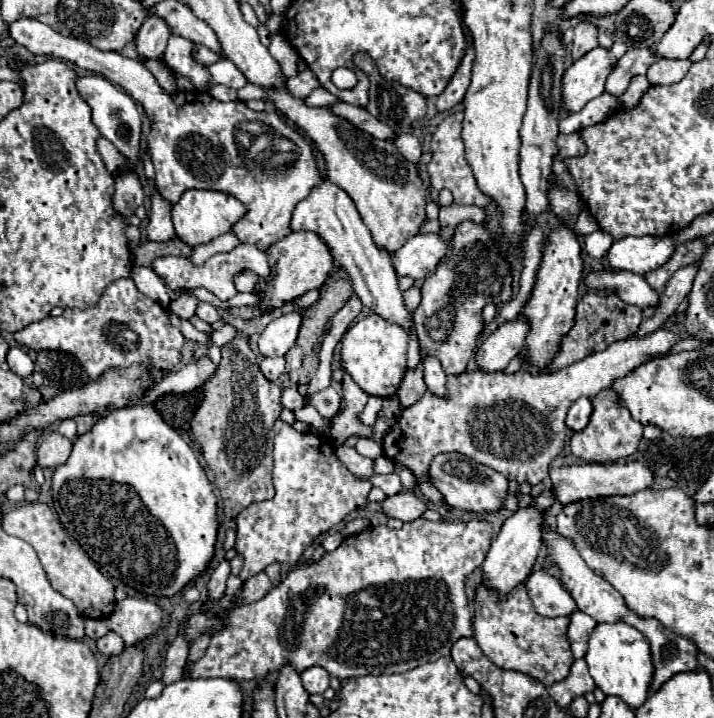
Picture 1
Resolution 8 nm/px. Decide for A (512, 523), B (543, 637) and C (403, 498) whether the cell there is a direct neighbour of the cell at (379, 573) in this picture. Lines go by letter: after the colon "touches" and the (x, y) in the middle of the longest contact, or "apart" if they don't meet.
A: touches (486, 552)
B: touches (472, 628)
C: touches (414, 520)

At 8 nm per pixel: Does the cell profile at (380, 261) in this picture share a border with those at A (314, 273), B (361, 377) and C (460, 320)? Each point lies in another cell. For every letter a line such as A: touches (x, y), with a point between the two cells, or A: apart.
A: touches (322, 240)
B: touches (390, 321)
C: touches (412, 321)

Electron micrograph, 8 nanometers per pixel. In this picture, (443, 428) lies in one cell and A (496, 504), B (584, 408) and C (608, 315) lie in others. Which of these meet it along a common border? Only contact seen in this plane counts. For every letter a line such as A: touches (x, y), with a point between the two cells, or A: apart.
A: touches (466, 457)
B: touches (571, 405)
C: touches (590, 353)

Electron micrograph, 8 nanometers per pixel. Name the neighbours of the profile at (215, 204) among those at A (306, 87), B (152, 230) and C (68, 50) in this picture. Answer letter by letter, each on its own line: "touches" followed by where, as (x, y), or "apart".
A: apart
B: touches (172, 221)
C: touches (218, 191)

